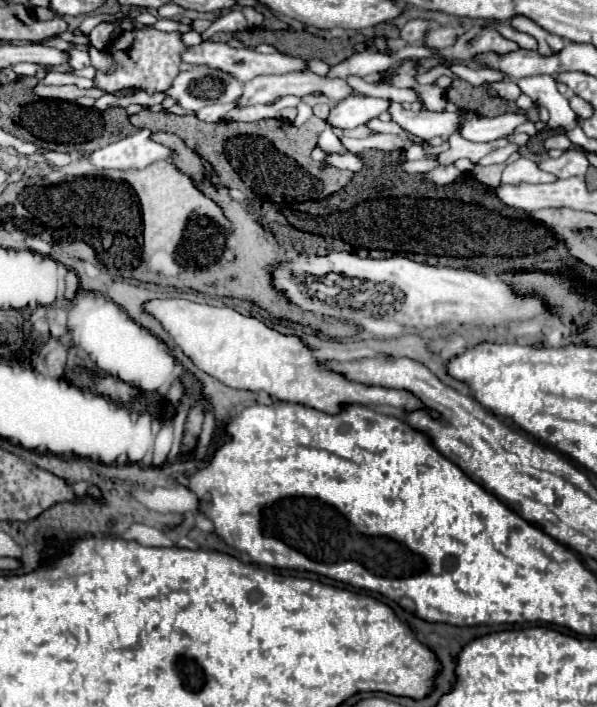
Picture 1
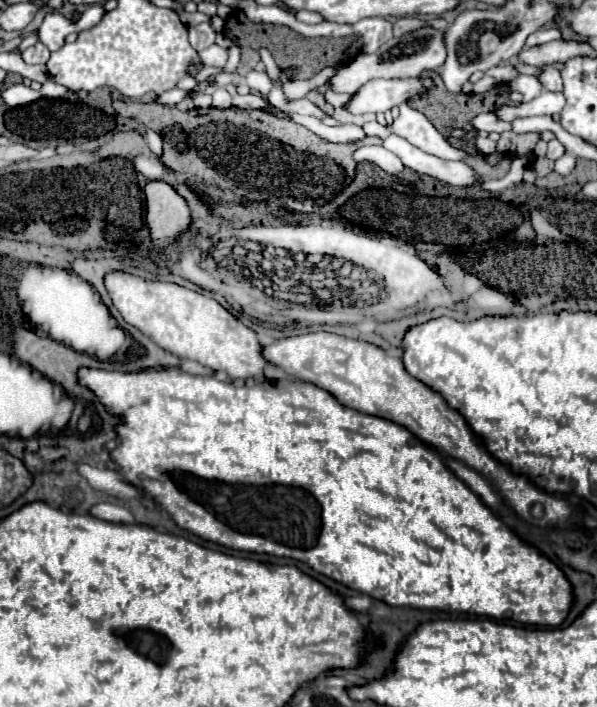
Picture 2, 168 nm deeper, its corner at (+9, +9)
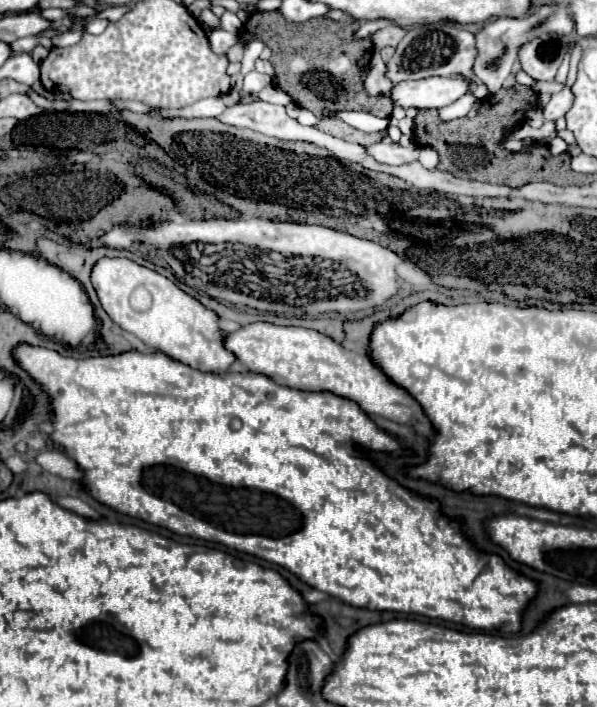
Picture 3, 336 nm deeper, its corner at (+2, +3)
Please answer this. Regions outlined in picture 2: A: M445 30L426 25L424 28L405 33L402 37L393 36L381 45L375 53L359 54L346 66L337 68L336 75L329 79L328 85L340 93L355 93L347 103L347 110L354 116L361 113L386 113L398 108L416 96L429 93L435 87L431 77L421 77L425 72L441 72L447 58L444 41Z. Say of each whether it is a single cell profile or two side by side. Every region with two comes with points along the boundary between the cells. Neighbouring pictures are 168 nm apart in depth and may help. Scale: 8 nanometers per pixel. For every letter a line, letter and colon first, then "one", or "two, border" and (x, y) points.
A: two, border (420, 76), (407, 77), (405, 79), (376, 78), (368, 80), (354, 92)

